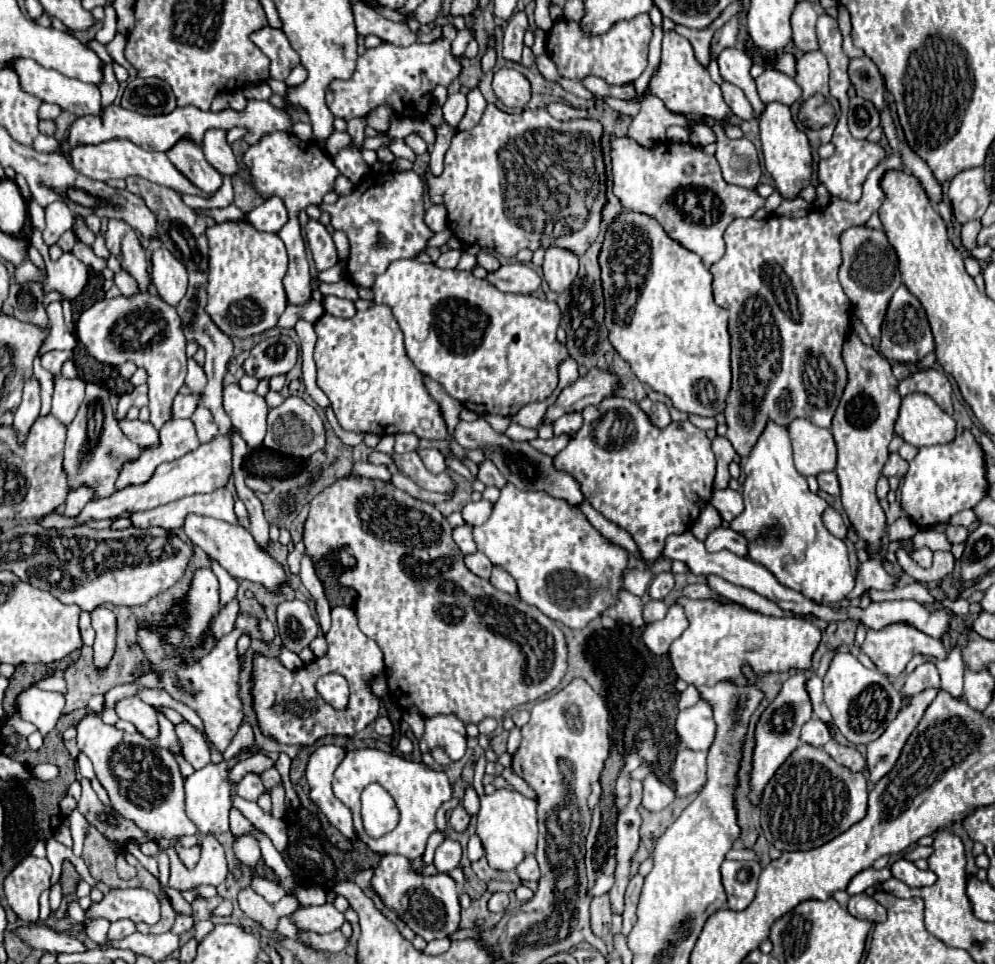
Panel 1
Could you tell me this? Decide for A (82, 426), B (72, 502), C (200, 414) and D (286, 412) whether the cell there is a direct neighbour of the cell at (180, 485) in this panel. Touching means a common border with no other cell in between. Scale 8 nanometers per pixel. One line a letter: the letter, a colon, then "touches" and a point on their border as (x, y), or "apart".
A: touches (106, 497)
B: touches (79, 513)
C: touches (210, 440)
D: apart

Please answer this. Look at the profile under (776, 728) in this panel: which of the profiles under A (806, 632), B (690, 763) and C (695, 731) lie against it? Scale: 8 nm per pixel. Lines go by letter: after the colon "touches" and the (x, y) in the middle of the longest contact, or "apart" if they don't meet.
A: touches (799, 670)
B: apart
C: apart

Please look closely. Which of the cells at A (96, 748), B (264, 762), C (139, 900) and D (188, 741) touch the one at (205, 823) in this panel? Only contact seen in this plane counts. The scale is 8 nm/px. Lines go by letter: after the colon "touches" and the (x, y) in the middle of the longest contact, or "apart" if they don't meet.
A: touches (185, 808)
B: touches (228, 775)
C: apart
D: touches (204, 766)

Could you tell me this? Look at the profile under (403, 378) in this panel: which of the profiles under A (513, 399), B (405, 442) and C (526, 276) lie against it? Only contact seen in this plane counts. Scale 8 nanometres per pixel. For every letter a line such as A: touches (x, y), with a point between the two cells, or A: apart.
A: touches (403, 336)
B: touches (409, 432)
C: apart

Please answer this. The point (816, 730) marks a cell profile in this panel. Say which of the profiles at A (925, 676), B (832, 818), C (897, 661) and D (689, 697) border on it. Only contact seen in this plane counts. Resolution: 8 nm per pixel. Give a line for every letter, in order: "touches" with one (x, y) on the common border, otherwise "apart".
A: apart
B: touches (811, 745)
C: apart
D: apart

